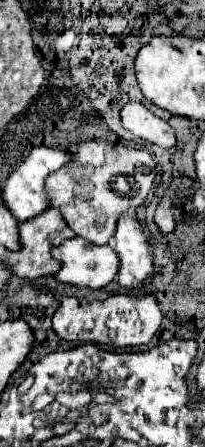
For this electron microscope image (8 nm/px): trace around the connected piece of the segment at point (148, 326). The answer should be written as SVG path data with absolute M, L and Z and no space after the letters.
M116 294L106 300L80 300L64 298L52 318L54 332L68 342L80 344L106 344L114 348L132 348L150 344L162 322L162 312L154 296L126 296Z

